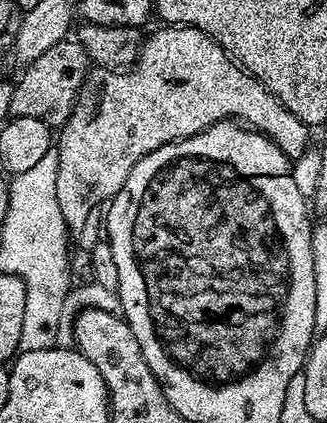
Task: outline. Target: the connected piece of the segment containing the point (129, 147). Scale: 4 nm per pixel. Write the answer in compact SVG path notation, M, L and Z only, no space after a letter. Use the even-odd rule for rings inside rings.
M161 26L158 32L149 32L145 38L148 48L141 57L140 68L128 74L118 74L113 70L90 71L69 121L60 125L55 140L55 198L59 202L58 213L63 214L63 222L70 233L83 231L93 211L116 196L139 158L151 154L151 150L159 150L159 146L199 134L213 124L240 122L252 131L261 132L277 144L291 162L299 159L311 146L310 125L295 118L295 114L291 114L275 94L263 87L207 34L197 28Z

